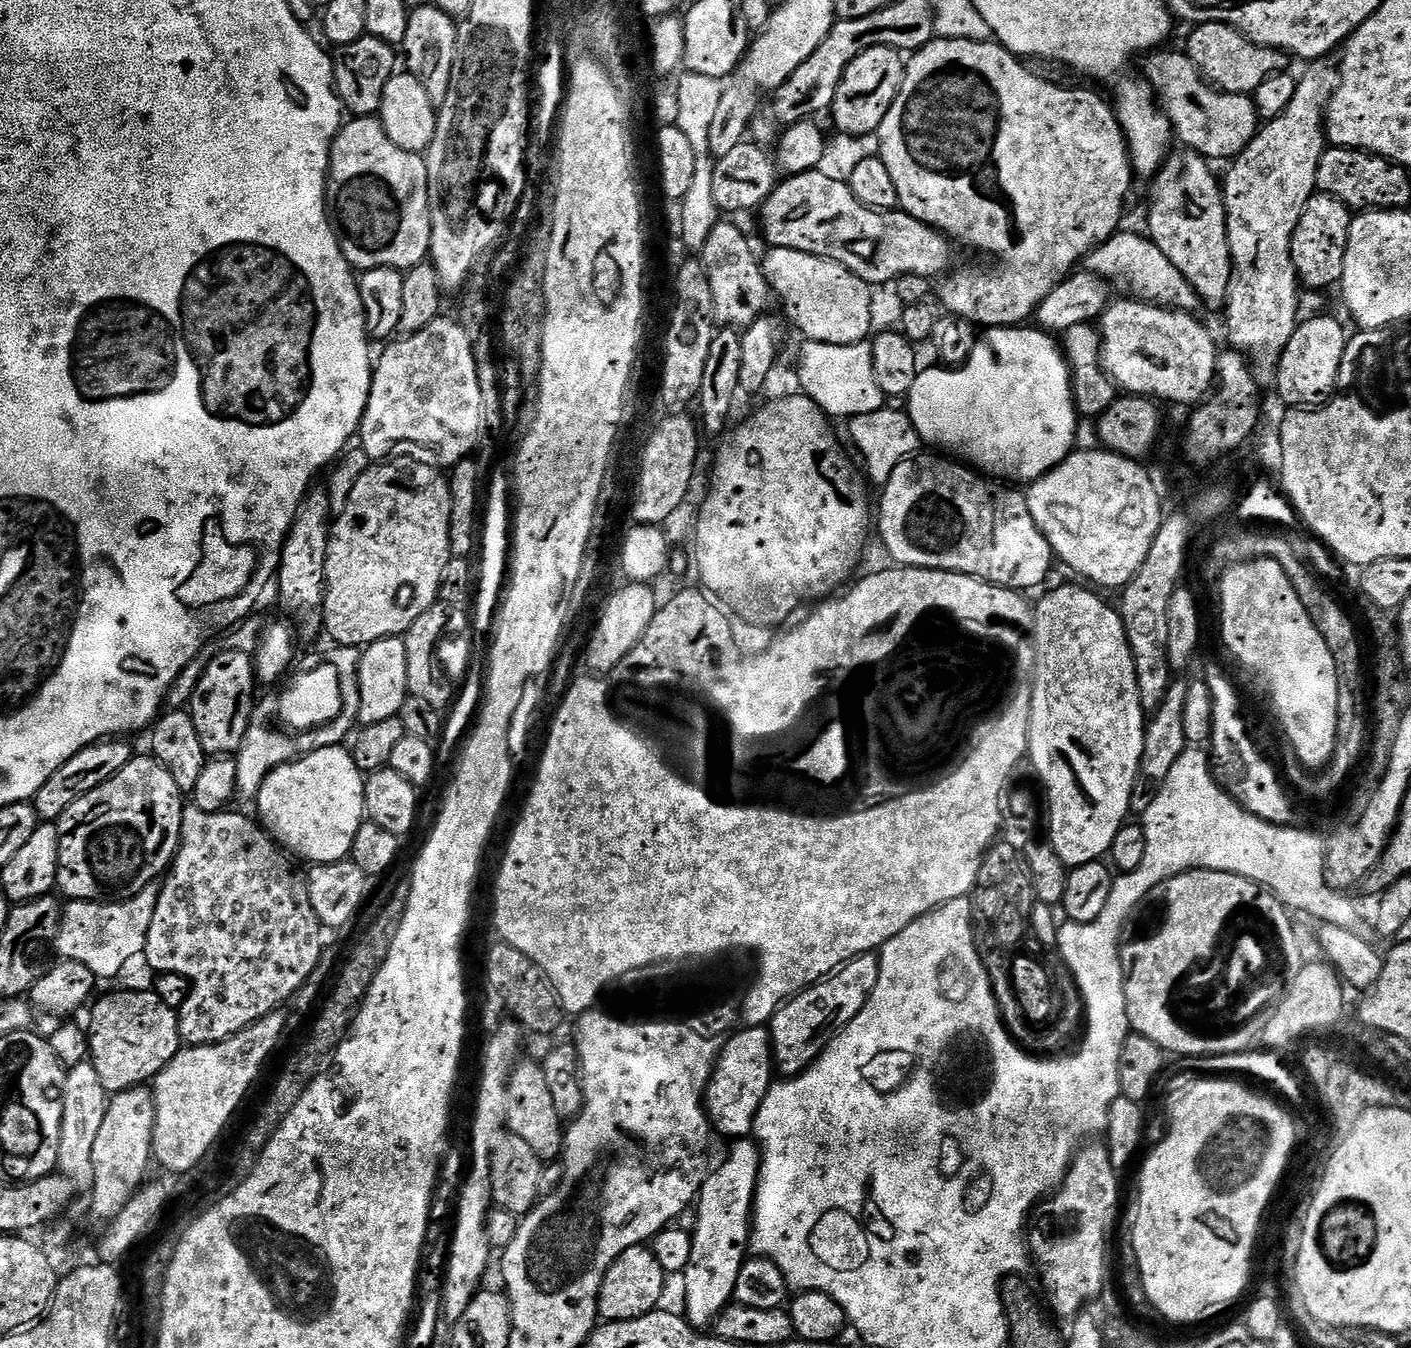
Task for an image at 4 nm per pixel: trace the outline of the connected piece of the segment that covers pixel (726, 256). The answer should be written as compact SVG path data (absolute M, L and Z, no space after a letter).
M721 222L714 226L710 238L706 238L702 263L708 270L710 294L721 325L743 330L767 313L764 311L768 303L773 303L774 293L764 276L761 257L756 257L747 234L738 225Z

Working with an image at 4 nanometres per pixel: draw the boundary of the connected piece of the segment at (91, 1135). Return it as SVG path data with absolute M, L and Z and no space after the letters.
M85 1062L67 1069L64 1078L64 1101L62 1102L62 1130L58 1142L59 1175L69 1181L85 1179L92 1171L92 1155L94 1141L98 1139L98 1129L102 1127L102 1118L106 1118L110 1094L98 1079L98 1070L94 1070L91 1062Z

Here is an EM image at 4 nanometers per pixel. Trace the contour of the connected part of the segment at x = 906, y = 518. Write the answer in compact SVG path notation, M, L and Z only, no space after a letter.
M917 454L911 460L902 462L898 466L898 470L894 470L894 474L890 474L887 484L883 485L881 492L884 493L880 496L880 504L878 500L878 528L880 524L878 539L885 544L886 550L890 552L895 563L905 568L933 568L934 570L950 570L958 574L970 574L971 576L978 577L979 580L985 580L1003 588L1029 590L1028 588L1038 587L1047 578L1052 564L1054 565L1054 553L1052 547L1046 542L1042 530L1038 530L1038 526L1030 514L1027 495L1023 491L1015 492L1012 489L1015 487L1005 486L1000 482L993 482L991 479L981 475L979 471L973 470L971 467L965 466L955 459L945 458L940 454L932 454L936 456L924 455Z

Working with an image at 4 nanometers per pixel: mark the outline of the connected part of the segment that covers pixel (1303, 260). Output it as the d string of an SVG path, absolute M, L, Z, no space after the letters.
M1327 194L1312 195L1292 235L1292 261L1305 289L1339 285L1353 219L1353 209L1338 202L1338 198Z

